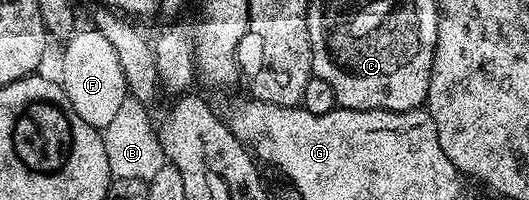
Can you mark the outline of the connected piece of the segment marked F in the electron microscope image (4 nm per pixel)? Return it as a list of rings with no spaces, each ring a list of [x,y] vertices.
[[[95,28],[79,29],[65,41],[58,78],[67,95],[73,115],[90,126],[103,129],[115,117],[128,94],[125,75],[119,65],[118,54],[102,33]]]

